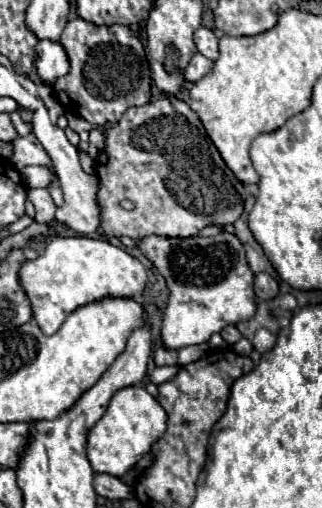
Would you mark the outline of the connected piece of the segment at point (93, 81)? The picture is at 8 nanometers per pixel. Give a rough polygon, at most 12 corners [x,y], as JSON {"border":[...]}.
{"border":[[73,19],[71,71],[53,83],[67,111],[117,123],[151,97],[129,27]]}

